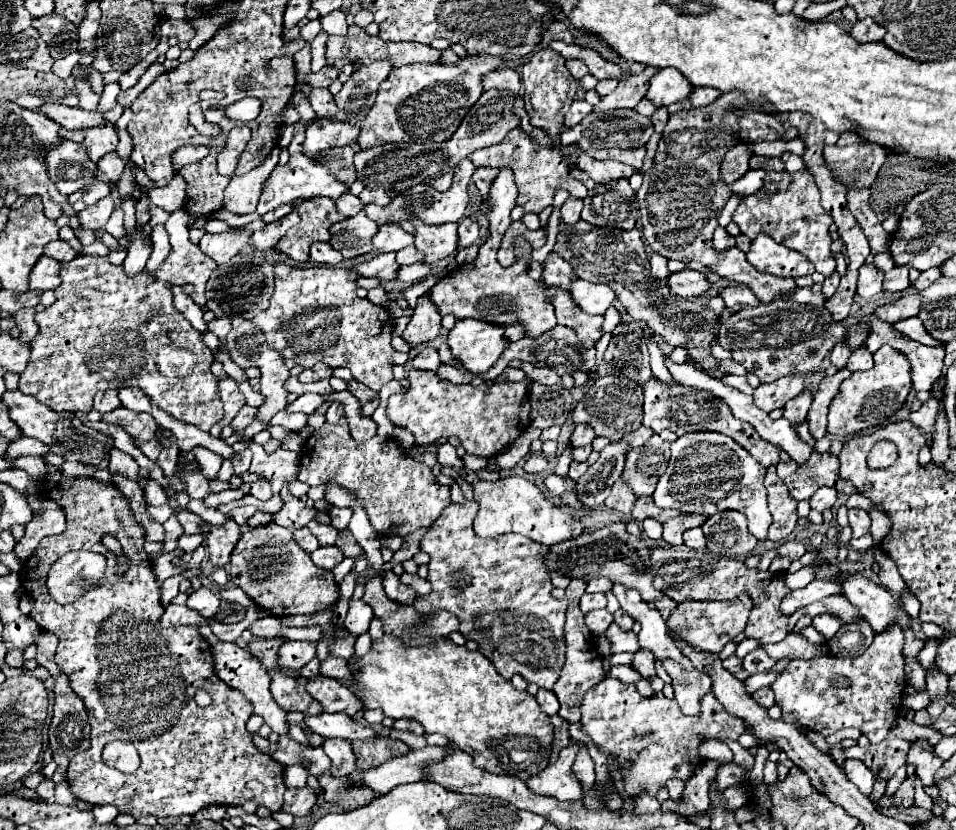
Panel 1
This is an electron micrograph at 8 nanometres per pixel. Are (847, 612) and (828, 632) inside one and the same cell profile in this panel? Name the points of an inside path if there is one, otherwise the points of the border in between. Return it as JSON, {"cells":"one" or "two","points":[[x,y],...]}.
{"cells":"two","points":[[813,617],[819,615],[834,615],[837,619],[841,620],[841,623],[843,625]]}

